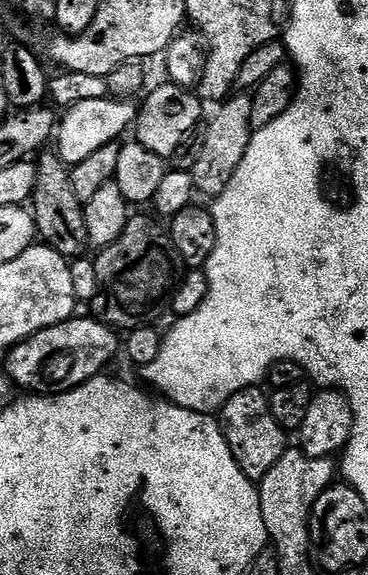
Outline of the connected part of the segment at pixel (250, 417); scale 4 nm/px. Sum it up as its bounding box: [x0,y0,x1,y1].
[218,386,290,481]

